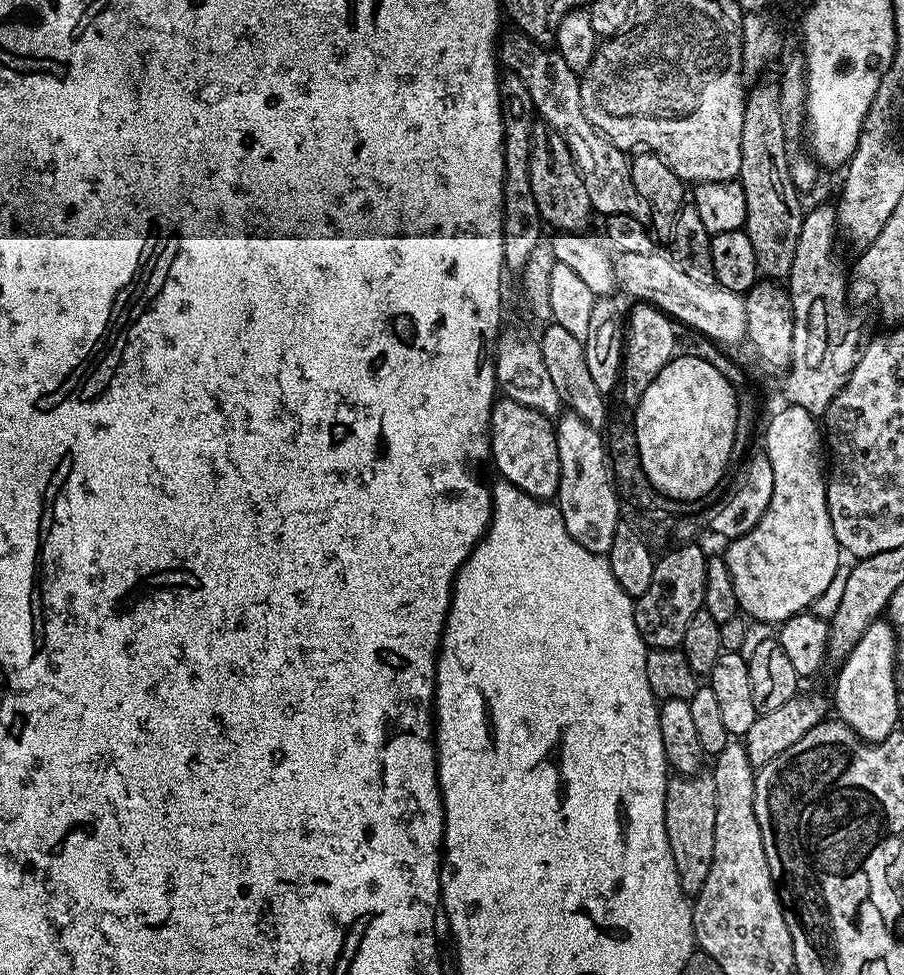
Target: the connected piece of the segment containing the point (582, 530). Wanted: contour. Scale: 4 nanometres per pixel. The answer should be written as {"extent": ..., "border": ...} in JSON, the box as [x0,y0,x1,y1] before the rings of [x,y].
{"extent":[554,411,622,554],"border":[[[565,411],[555,421],[554,427],[560,463],[558,507],[566,522],[566,530],[570,530],[570,538],[574,538],[578,546],[606,554],[614,542],[616,525],[622,520],[622,504],[610,475],[605,437],[590,427],[581,416],[575,416],[570,411]]]}

